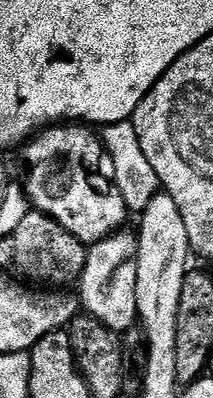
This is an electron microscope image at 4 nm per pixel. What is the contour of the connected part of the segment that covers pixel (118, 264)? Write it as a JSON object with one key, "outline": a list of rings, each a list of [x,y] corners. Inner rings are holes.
{"outline":[[[121,230],[113,232],[112,235],[99,240],[97,244],[88,248],[86,266],[78,281],[78,299],[83,311],[92,316],[98,322],[105,324],[110,331],[124,334],[128,327],[137,323],[136,315],[136,242],[138,239],[135,231]]]}

